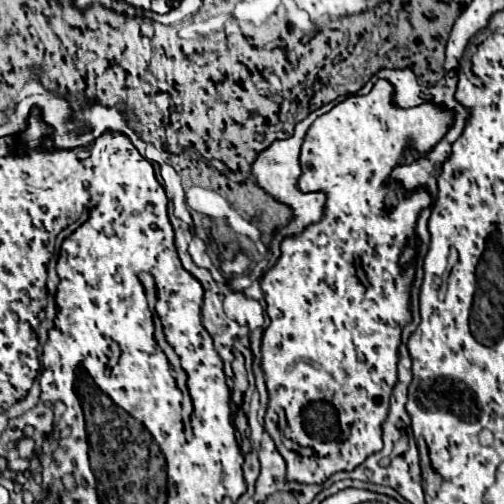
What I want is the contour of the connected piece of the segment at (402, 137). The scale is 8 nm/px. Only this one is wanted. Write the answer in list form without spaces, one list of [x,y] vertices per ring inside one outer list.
[[[378,79],[368,95],[352,95],[344,103],[338,103],[330,113],[318,117],[310,125],[310,129],[304,137],[302,155],[300,155],[302,175],[298,179],[298,187],[302,191],[324,191],[328,195],[326,211],[324,211],[324,217],[320,223],[314,223],[306,231],[302,231],[300,235],[286,237],[282,241],[282,247],[280,247],[282,255],[280,255],[278,263],[264,275],[264,279],[260,283],[262,291],[264,291],[264,299],[268,303],[266,313],[270,317],[270,327],[264,331],[264,337],[262,337],[262,369],[264,369],[266,387],[268,387],[268,395],[270,395],[270,403],[266,409],[266,431],[274,439],[280,455],[284,457],[284,461],[288,465],[288,473],[286,473],[288,481],[322,485],[330,475],[334,475],[338,471],[356,469],[358,465],[362,465],[366,461],[366,457],[370,457],[374,451],[380,449],[380,443],[382,443],[380,425],[388,413],[390,393],[398,381],[396,363],[398,363],[400,333],[412,317],[410,315],[410,283],[412,283],[414,271],[402,273],[398,259],[400,259],[404,245],[416,237],[414,227],[416,227],[418,213],[432,203],[432,199],[428,197],[428,193],[424,193],[424,189],[420,189],[420,193],[408,193],[408,197],[404,197],[404,189],[396,189],[396,185],[386,185],[386,179],[388,179],[388,173],[392,171],[392,167],[400,165],[400,157],[402,157],[406,145],[420,149],[420,153],[428,153],[428,149],[432,149],[432,145],[436,145],[436,141],[440,141],[440,137],[444,137],[444,125],[448,125],[448,119],[436,117],[436,109],[440,109],[440,107],[438,105],[418,105],[412,109],[396,109],[396,105],[392,105],[392,85],[384,79]]]

